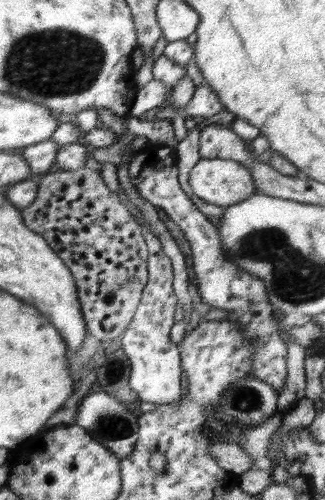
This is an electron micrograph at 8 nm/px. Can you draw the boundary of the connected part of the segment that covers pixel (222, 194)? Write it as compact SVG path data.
M201 158L189 177L190 187L198 198L222 208L257 193L251 173L230 159Z

